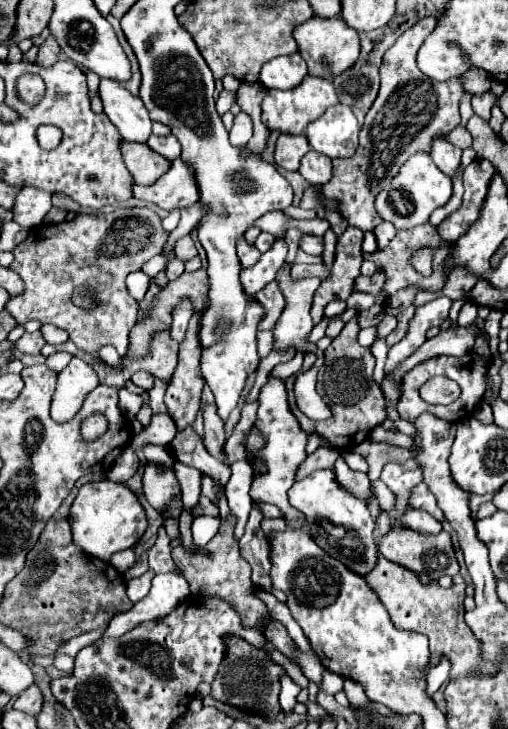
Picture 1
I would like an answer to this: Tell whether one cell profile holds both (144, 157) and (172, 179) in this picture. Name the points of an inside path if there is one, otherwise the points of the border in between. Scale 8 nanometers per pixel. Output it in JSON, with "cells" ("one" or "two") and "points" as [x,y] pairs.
{"cells":"two","points":[[134,183],[142,185],[151,185],[154,181],[157,181],[163,174],[165,174],[167,170],[169,170],[170,161]]}

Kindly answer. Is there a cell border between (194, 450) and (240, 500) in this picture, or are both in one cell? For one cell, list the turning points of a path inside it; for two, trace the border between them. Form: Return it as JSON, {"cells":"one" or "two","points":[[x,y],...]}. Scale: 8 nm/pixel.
{"cells":"two","points":[[223,488],[229,483],[232,474],[231,467]]}

